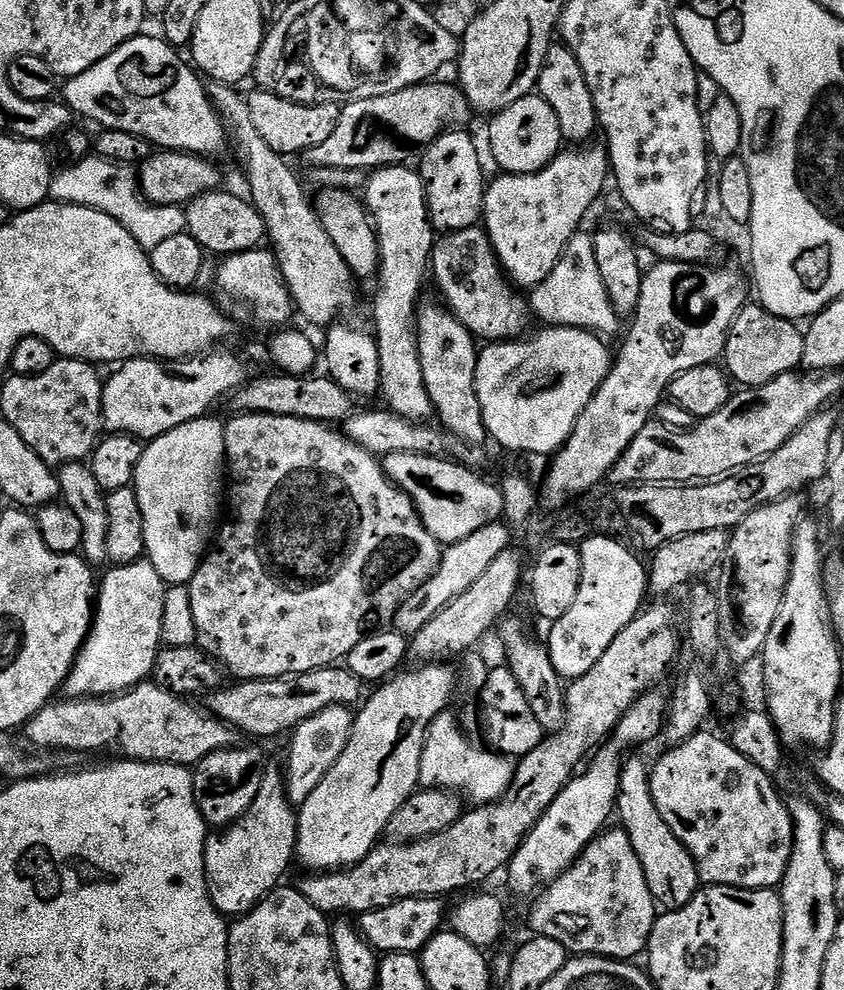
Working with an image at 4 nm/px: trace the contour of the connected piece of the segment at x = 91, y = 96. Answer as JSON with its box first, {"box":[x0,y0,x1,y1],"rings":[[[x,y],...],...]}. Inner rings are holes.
{"box":[63,36,226,157],"rings":[[[135,36],[133,40],[128,40],[106,58],[102,58],[102,62],[98,62],[90,70],[76,73],[65,83],[68,84],[65,88],[63,85],[63,103],[67,104],[77,117],[89,116],[90,119],[97,120],[101,129],[113,128],[138,134],[149,140],[157,149],[215,157],[215,152],[223,150],[224,140],[226,144],[225,121],[208,99],[205,81],[198,75],[197,69],[185,57],[184,61],[180,57],[183,55],[167,40],[156,36]]]}

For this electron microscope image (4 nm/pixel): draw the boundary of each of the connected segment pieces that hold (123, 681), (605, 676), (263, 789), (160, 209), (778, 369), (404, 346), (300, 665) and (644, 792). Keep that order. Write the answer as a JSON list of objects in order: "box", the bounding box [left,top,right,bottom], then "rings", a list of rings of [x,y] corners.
[{"box":[62,558,168,698],"rings":[[[141,558],[129,564],[118,564],[107,569],[104,581],[98,584],[98,595],[94,600],[92,629],[88,631],[86,642],[80,647],[74,666],[66,678],[62,689],[68,698],[103,698],[119,696],[129,692],[138,684],[145,683],[151,677],[156,661],[156,653],[162,645],[162,606],[166,606],[168,588],[163,578],[154,570],[147,558]]]},{"box":[298,602,682,914],"rings":[[[672,602],[652,603],[639,612],[634,622],[630,622],[630,626],[626,626],[626,630],[622,630],[622,634],[618,634],[614,642],[610,642],[606,654],[598,658],[598,663],[587,674],[582,674],[582,678],[573,680],[567,685],[564,693],[565,725],[559,732],[545,735],[542,743],[534,750],[530,750],[530,754],[519,757],[514,768],[512,785],[500,799],[492,804],[482,804],[465,811],[460,820],[454,822],[454,826],[442,830],[442,834],[434,834],[428,840],[415,840],[409,844],[380,842],[370,854],[366,854],[366,858],[362,858],[360,864],[354,864],[351,868],[343,870],[332,870],[327,874],[308,874],[304,881],[299,881],[298,887],[310,902],[310,906],[318,906],[318,910],[325,914],[373,912],[382,910],[386,906],[394,906],[394,902],[406,898],[419,896],[448,898],[451,892],[456,892],[459,888],[472,890],[477,886],[487,885],[484,883],[495,872],[503,873],[514,858],[518,846],[522,846],[522,842],[528,837],[529,830],[539,822],[542,814],[546,814],[550,802],[554,802],[554,798],[562,794],[562,790],[574,778],[577,769],[585,763],[589,753],[599,749],[607,741],[604,739],[607,736],[609,739],[615,733],[618,722],[622,722],[626,710],[630,710],[630,706],[634,706],[638,698],[653,691],[659,685],[656,683],[667,674],[668,667],[675,662],[676,655],[680,652],[680,636],[682,640],[681,617],[679,620],[676,617],[675,606],[668,604]]]},{"box":[204,767,298,918],"rings":[[[269,767],[264,774],[264,781],[258,790],[258,798],[227,828],[209,835],[204,843],[204,869],[206,870],[206,882],[210,890],[210,898],[214,906],[226,918],[239,918],[254,910],[258,902],[262,902],[275,888],[281,887],[284,875],[288,867],[294,864],[296,855],[296,839],[298,838],[298,812],[288,798],[288,786],[283,771]]]},{"box":[48,154,186,250],"rings":[[[95,154],[69,165],[69,168],[64,168],[61,172],[59,169],[53,175],[48,195],[55,203],[77,204],[83,208],[93,208],[102,214],[110,214],[110,218],[114,218],[118,226],[125,228],[134,238],[134,242],[138,242],[138,246],[145,250],[151,250],[161,242],[174,238],[174,234],[186,231],[184,208],[151,204],[140,193],[138,172],[133,165],[101,160]]]},{"box":[722,306,805,388],"rings":[[[745,306],[728,332],[722,357],[723,367],[737,385],[744,388],[766,386],[787,372],[797,371],[804,362],[805,333],[793,321],[770,314],[762,306]]]},{"box":[362,166,438,424],"rings":[[[412,166],[377,168],[367,177],[362,199],[376,226],[380,243],[380,289],[372,308],[378,366],[382,366],[379,395],[388,403],[385,404],[387,411],[398,414],[411,424],[432,424],[436,407],[426,390],[426,378],[422,378],[422,358],[416,333],[416,318],[422,304],[420,291],[424,288],[424,279],[429,279],[432,248],[438,239],[428,216],[424,183],[419,171]]]},{"box":[187,414,442,681],"rings":[[[274,414],[233,415],[224,425],[226,438],[226,468],[230,473],[230,496],[236,509],[232,512],[232,524],[219,529],[214,543],[205,552],[192,583],[187,585],[190,606],[194,606],[196,644],[203,648],[213,660],[233,672],[237,681],[277,680],[309,672],[315,668],[331,668],[343,661],[362,642],[369,632],[391,625],[396,611],[427,582],[440,565],[442,546],[426,530],[412,500],[397,488],[384,473],[384,465],[370,455],[362,446],[349,440],[343,431],[327,424],[310,422],[302,418],[278,418]]]},{"box":[615,759,702,910],"rings":[[[625,759],[620,770],[620,793],[616,799],[615,815],[618,817],[619,827],[623,828],[630,838],[630,846],[634,846],[642,862],[650,894],[661,909],[671,910],[686,906],[686,902],[694,899],[702,887],[702,881],[690,850],[686,850],[674,830],[666,826],[666,818],[658,814],[658,806],[654,806],[650,790],[651,781],[649,761]]]}]

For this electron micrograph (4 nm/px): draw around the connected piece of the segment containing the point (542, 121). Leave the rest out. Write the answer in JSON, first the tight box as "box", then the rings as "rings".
{"box":[488,94,562,176],"rings":[[[538,94],[522,98],[514,102],[514,106],[506,106],[506,110],[495,113],[491,120],[488,144],[492,147],[497,166],[505,173],[525,176],[531,172],[541,172],[562,151],[558,118]]]}

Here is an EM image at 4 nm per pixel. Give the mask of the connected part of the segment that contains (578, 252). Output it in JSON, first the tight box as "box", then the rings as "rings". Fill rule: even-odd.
{"box":[530,234,621,338],"rings":[[[586,234],[573,236],[568,248],[562,254],[558,266],[537,288],[531,289],[530,308],[536,316],[548,326],[558,328],[585,328],[601,337],[609,338],[619,330],[621,317],[616,315],[614,306],[602,286],[602,274],[598,274],[598,262],[594,258],[592,236]]]}

